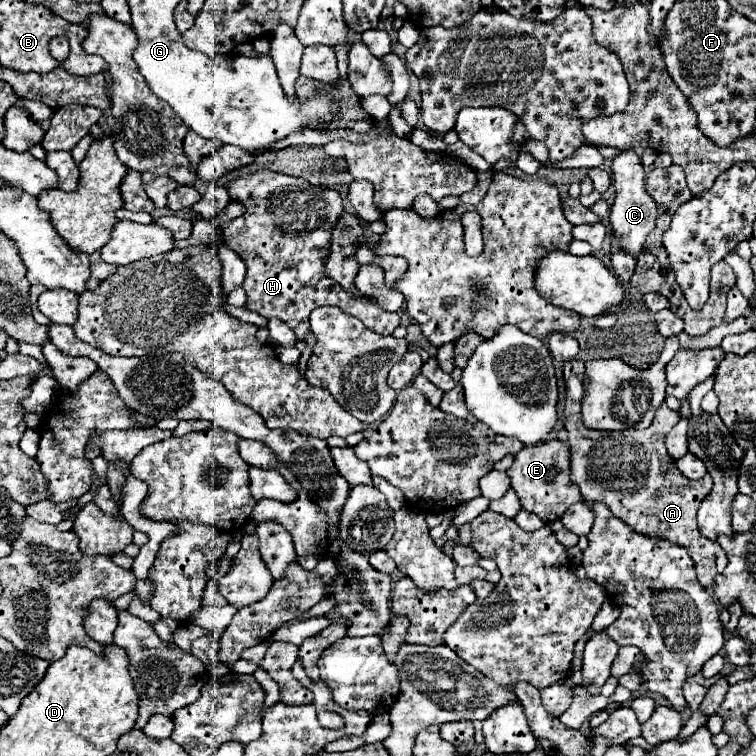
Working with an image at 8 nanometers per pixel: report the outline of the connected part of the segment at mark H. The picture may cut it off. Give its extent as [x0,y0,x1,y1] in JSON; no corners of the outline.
[221,170,399,340]

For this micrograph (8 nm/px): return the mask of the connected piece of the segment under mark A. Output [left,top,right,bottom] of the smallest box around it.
[563,360,719,590]

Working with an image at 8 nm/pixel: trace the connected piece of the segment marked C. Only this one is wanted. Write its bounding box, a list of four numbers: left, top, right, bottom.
[609,150,657,260]

